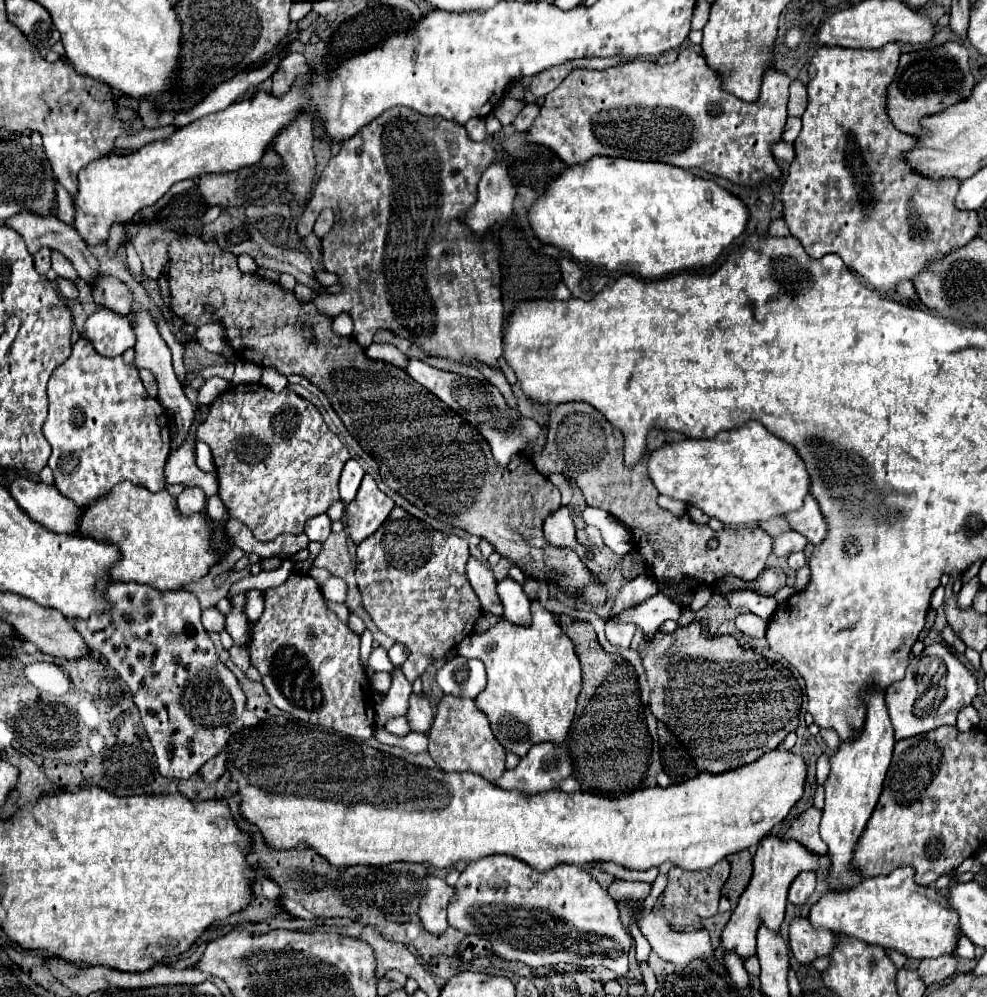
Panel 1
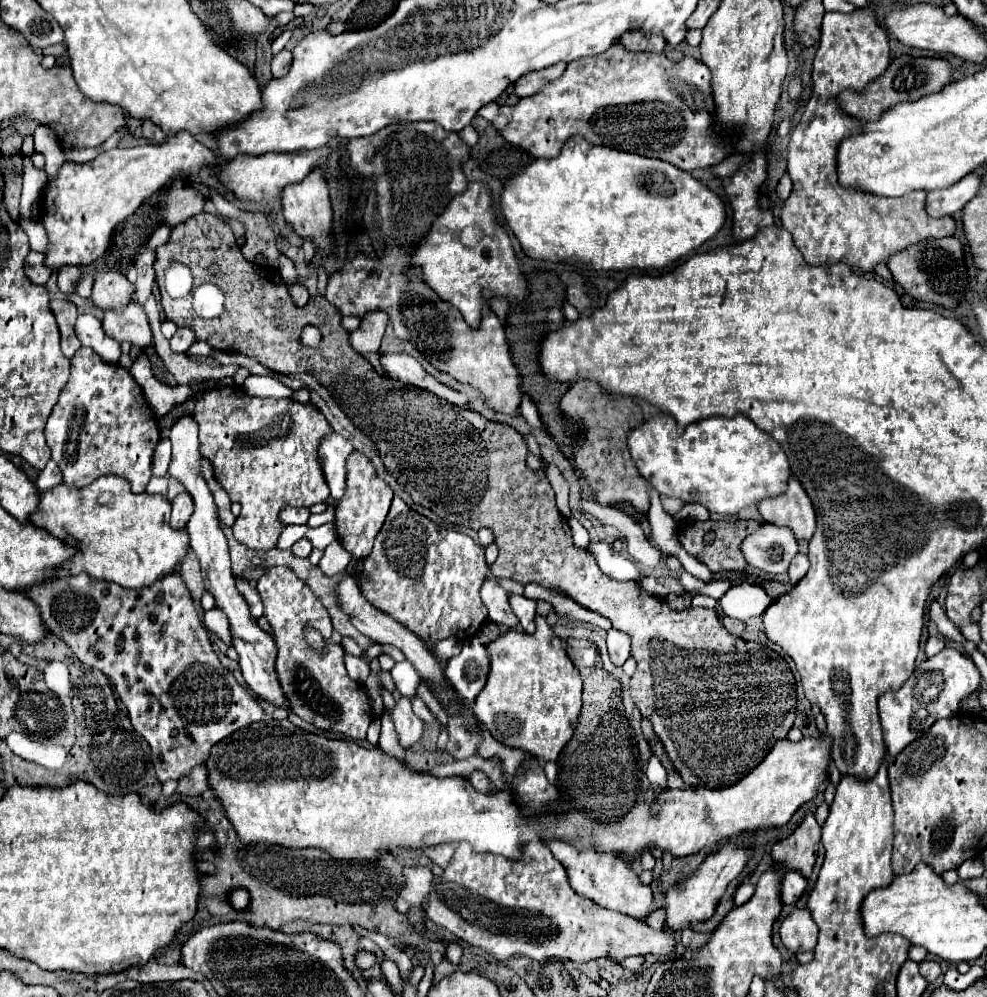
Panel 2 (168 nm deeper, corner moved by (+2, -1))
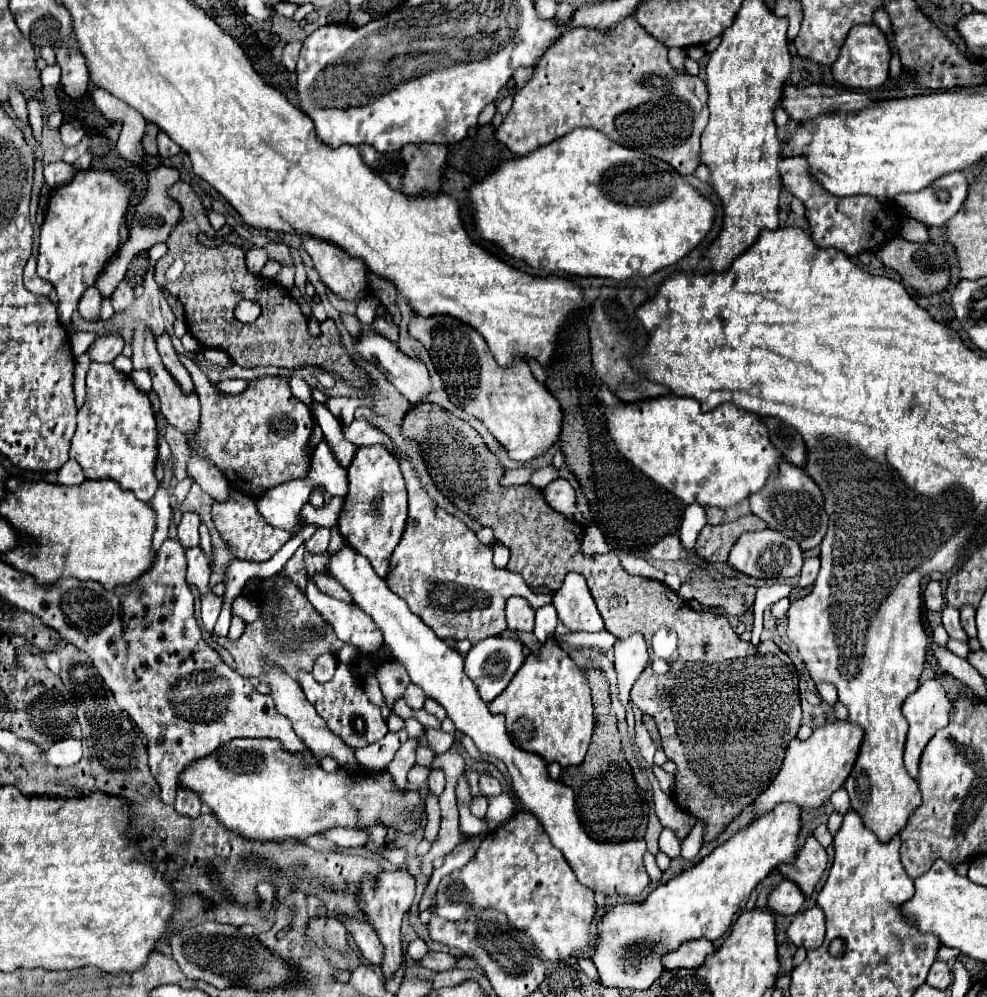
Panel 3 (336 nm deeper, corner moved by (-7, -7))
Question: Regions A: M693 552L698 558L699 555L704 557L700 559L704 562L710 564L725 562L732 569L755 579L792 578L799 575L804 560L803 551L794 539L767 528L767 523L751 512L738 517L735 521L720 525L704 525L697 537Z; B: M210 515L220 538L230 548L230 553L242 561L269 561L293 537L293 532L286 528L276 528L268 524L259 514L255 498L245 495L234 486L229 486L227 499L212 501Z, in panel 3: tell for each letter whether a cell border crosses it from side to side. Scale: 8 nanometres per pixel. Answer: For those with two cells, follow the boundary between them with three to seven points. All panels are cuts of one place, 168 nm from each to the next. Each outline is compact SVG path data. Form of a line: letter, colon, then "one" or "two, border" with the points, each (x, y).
A: two, border (766, 528), (742, 532), (731, 545), (726, 561)
B: one

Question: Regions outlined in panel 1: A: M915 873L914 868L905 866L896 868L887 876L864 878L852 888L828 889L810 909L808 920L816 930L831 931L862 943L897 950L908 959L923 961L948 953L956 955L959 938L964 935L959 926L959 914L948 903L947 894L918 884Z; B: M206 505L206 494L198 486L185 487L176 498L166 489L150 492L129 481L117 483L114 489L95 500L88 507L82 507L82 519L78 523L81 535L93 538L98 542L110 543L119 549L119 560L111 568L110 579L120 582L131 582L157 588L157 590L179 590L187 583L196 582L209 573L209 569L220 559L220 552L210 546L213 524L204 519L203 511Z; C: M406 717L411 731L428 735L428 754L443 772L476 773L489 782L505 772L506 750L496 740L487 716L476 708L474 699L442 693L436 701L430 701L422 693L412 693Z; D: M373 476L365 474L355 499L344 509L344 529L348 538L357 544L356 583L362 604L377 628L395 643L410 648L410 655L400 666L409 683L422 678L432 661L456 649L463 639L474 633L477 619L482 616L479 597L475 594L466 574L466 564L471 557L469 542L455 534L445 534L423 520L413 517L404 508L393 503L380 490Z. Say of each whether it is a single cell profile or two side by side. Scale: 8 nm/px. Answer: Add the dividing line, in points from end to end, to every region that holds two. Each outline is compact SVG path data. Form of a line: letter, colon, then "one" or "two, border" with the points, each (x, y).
A: one
B: two, border (176, 498), (176, 507), (183, 514), (199, 513)
C: two, border (435, 701), (435, 711), (428, 733)
D: two, border (396, 505), (378, 528), (358, 545)

